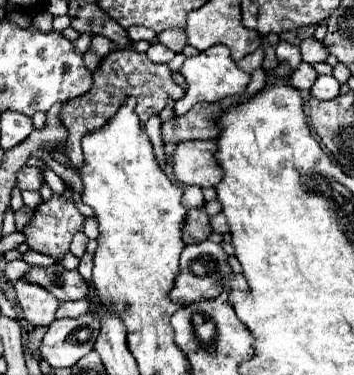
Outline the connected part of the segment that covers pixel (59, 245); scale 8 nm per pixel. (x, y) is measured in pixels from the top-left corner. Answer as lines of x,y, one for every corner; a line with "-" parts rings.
66,191
38,205
22,233
30,249
60,261
70,251
74,233
82,231
82,221
84,217
74,207
70,191

